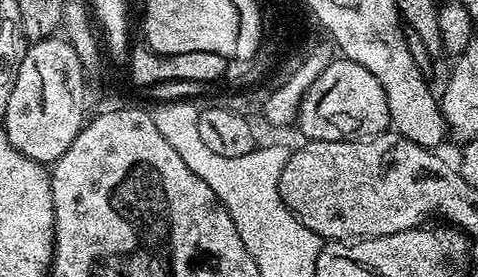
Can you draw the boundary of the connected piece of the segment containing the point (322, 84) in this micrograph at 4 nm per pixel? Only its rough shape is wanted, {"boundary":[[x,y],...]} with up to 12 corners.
{"boundary":[[329,61],[300,103],[309,141],[385,133],[389,105],[376,75]]}

